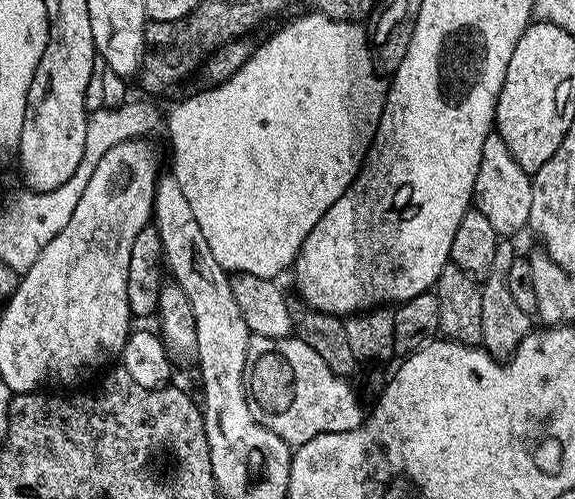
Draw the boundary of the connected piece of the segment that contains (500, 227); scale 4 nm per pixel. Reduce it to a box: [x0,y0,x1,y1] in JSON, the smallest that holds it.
[472,133,532,236]

